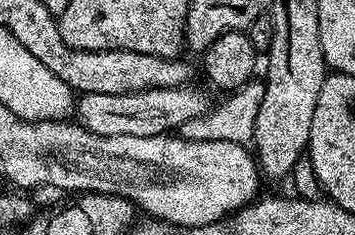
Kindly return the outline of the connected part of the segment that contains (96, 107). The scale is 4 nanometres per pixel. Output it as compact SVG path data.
M182 86L180 88L152 88L142 92L128 92L127 94L84 94L76 105L76 115L81 115L79 124L100 136L134 136L135 138L147 138L148 136L163 136L178 130L191 118L199 118L209 112L211 101L194 86Z

